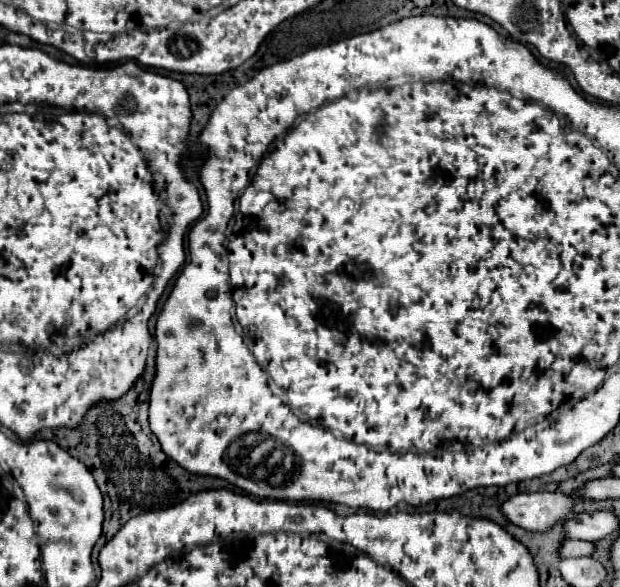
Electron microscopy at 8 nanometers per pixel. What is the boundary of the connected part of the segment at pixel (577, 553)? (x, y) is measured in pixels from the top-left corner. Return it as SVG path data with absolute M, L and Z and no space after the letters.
M567 539L567 543L561 545L561 557L581 557L581 555L593 555L595 553L595 543L587 541L577 541L577 539Z

